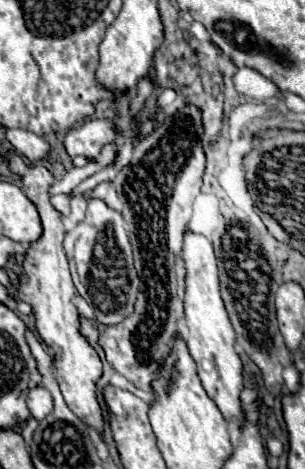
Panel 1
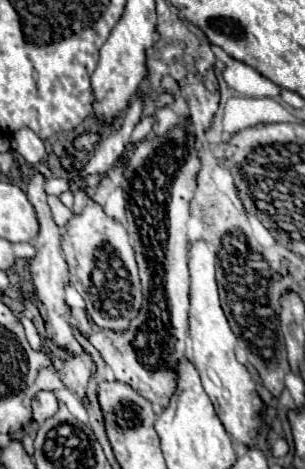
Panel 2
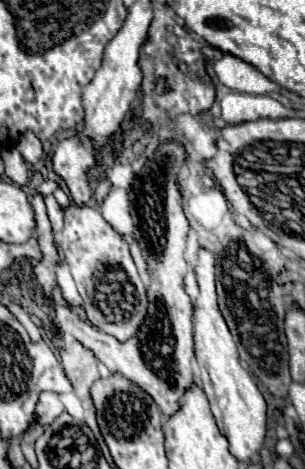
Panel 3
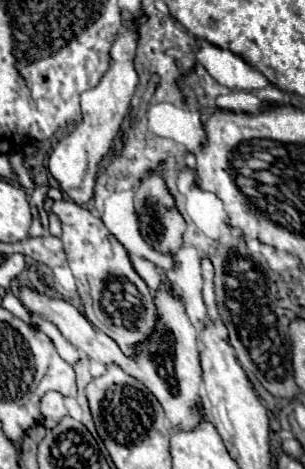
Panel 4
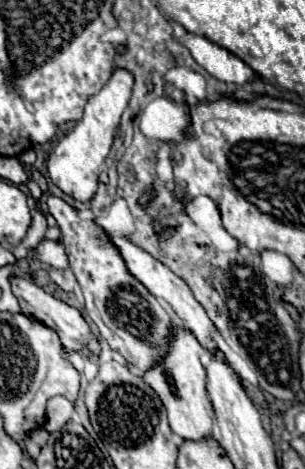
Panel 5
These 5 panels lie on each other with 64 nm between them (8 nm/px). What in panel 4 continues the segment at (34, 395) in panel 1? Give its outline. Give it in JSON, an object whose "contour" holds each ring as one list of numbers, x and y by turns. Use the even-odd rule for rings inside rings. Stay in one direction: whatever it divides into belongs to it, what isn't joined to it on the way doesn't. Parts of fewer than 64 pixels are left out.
{"contour":[[48,392,40,402,44,428,52,430,64,416,68,416,68,408,64,404,64,396,58,392]]}

